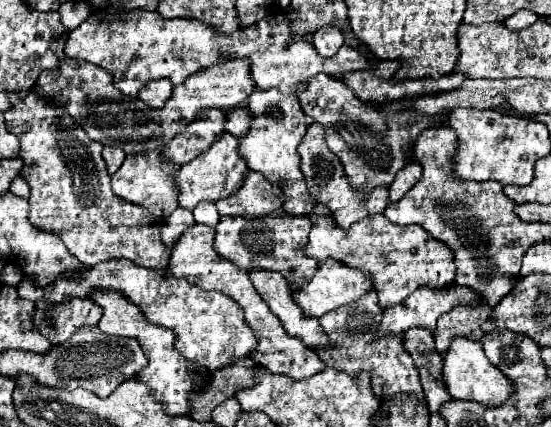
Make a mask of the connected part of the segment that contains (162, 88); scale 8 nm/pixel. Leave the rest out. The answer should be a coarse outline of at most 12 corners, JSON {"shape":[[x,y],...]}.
{"shape":[[172,81],[146,83],[138,99],[150,107],[164,107],[172,95]]}

